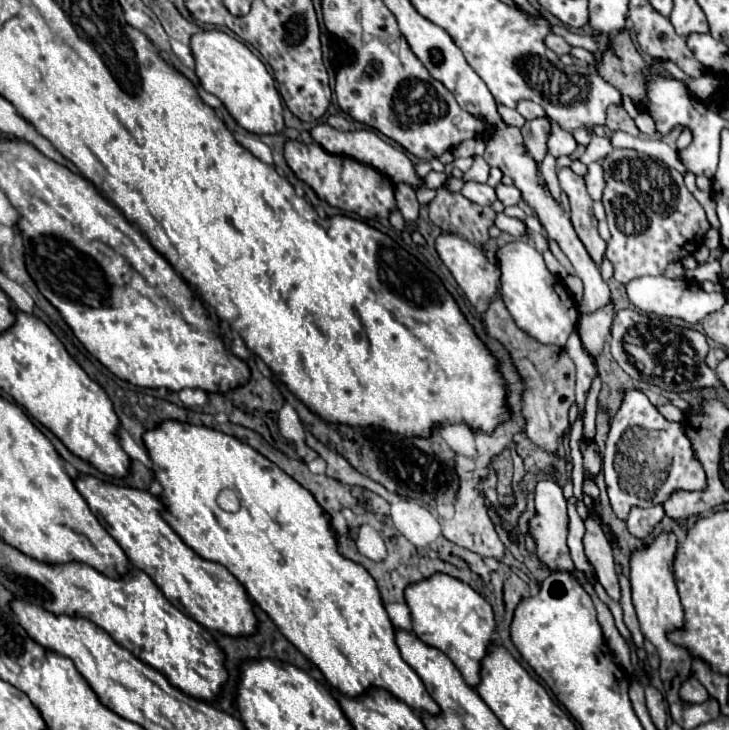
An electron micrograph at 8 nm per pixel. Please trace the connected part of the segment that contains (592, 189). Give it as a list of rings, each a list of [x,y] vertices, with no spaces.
[[[601,162],[589,164],[589,172],[585,176],[587,182],[587,192],[593,200],[599,200],[603,196],[603,188],[605,188],[605,180],[603,180],[603,166]]]

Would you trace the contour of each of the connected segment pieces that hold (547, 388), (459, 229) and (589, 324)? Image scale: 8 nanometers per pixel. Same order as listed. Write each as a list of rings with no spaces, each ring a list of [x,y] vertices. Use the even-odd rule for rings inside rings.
[[[495,294],[489,308],[483,312],[483,322],[487,326],[487,332],[509,348],[521,376],[527,380],[527,392],[523,396],[523,416],[527,420],[525,432],[529,440],[541,450],[545,450],[547,454],[555,454],[559,440],[565,428],[569,426],[569,408],[575,402],[575,364],[573,360],[567,356],[563,348],[553,346],[553,344],[539,344],[535,338],[527,336],[527,332],[523,332],[515,324],[515,320],[507,312],[499,294]]]
[[[443,186],[437,188],[437,196],[429,204],[429,218],[443,232],[453,232],[467,238],[471,244],[485,248],[489,242],[489,228],[495,222],[495,210],[491,206],[479,206],[467,200],[463,194],[451,194]]]
[[[605,306],[593,314],[580,315],[577,332],[591,356],[599,356],[603,352],[603,346],[609,340],[611,320],[613,320],[613,306]]]

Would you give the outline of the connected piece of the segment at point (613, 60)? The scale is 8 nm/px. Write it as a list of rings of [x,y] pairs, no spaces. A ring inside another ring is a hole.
[[[627,28],[623,32],[611,34],[611,44],[601,54],[599,74],[609,84],[615,84],[623,96],[645,104],[645,76],[643,76],[645,62],[635,50]]]

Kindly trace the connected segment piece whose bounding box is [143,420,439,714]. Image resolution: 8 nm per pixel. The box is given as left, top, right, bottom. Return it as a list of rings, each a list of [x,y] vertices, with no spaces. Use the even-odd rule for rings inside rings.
[[[163,420],[159,428],[151,428],[151,432],[143,436],[143,444],[153,466],[157,466],[153,476],[163,488],[161,514],[167,524],[201,558],[223,564],[243,584],[261,610],[267,612],[281,634],[323,672],[331,688],[353,698],[377,686],[385,688],[417,712],[439,712],[439,706],[427,694],[421,678],[401,658],[399,648],[395,646],[395,628],[385,612],[375,580],[361,564],[339,554],[331,516],[319,508],[307,488],[295,482],[263,454],[255,452],[249,444],[207,426]],[[225,488],[235,488],[235,494],[241,500],[241,508],[237,512],[225,512],[219,508],[217,496]]]

